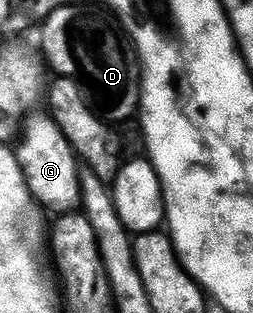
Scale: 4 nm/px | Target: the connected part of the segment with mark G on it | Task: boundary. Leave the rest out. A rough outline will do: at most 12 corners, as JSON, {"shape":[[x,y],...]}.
{"shape":[[54,118],[16,149],[30,195],[58,215],[82,199],[80,161]]}

